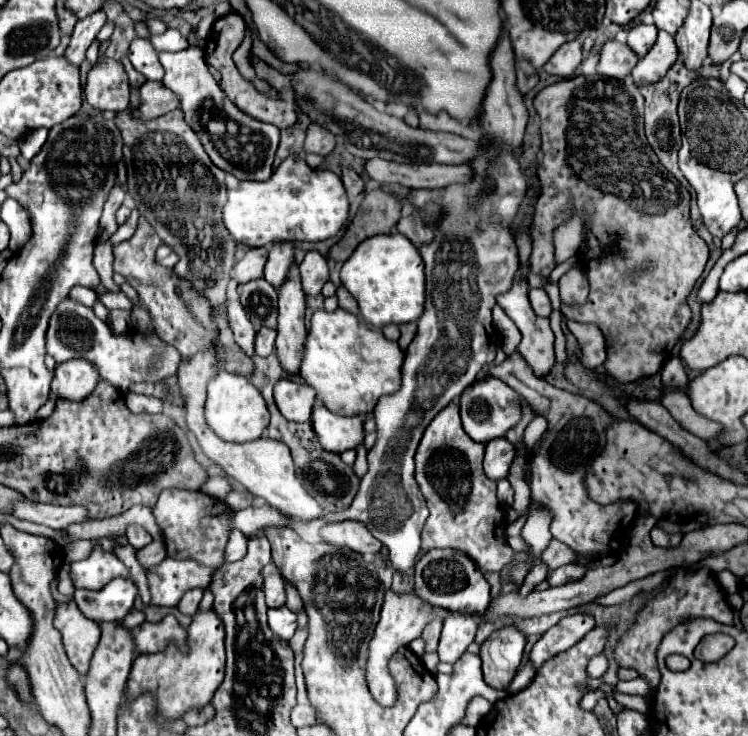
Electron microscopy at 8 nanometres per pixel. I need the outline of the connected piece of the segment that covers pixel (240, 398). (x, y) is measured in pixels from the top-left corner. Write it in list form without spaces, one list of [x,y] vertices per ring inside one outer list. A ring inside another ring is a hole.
[[[220,370],[208,384],[208,402],[206,402],[206,422],[222,440],[254,440],[260,438],[270,422],[270,412],[264,398],[244,376],[230,374]]]

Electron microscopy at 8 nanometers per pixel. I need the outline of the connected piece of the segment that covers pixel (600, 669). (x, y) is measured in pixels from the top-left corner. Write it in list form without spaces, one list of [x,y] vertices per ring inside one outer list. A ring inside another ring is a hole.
[[[604,654],[594,656],[588,664],[588,672],[590,672],[592,678],[602,678],[606,674],[606,670],[608,670],[608,660],[606,660]]]

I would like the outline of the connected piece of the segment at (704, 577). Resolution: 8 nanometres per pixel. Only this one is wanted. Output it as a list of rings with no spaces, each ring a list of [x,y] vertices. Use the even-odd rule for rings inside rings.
[[[700,568],[698,572],[692,572],[692,574],[674,574],[670,578],[668,588],[646,604],[636,624],[622,636],[620,644],[616,646],[618,664],[622,668],[636,668],[640,676],[644,676],[652,684],[652,688],[656,688],[660,682],[656,650],[662,638],[666,636],[666,632],[676,628],[678,624],[688,622],[692,618],[712,618],[722,624],[732,624],[732,608],[728,606],[724,592],[720,590],[718,582],[714,580],[708,568]]]

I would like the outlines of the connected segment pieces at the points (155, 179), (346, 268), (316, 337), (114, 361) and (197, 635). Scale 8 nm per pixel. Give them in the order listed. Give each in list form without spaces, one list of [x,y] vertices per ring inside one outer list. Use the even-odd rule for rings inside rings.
[[[132,90],[132,102],[126,112],[118,112],[116,124],[122,132],[124,140],[124,158],[128,166],[128,194],[134,198],[136,210],[140,216],[144,216],[156,230],[156,234],[164,240],[164,244],[172,246],[174,252],[180,256],[178,264],[174,266],[174,272],[180,278],[188,278],[194,288],[202,290],[212,306],[214,306],[214,316],[218,320],[220,310],[216,308],[218,302],[226,300],[226,284],[228,284],[228,274],[224,272],[224,262],[228,262],[236,250],[234,240],[230,238],[228,230],[222,224],[222,206],[226,202],[226,184],[224,184],[224,172],[212,164],[212,160],[206,156],[196,132],[188,128],[184,122],[184,116],[180,110],[168,112],[156,120],[150,122],[136,122],[130,112],[138,106],[138,90]]]
[[[386,234],[364,240],[344,262],[340,280],[356,298],[364,322],[374,328],[416,322],[424,312],[424,262],[416,246],[402,234]]]
[[[342,308],[336,312],[318,310],[310,320],[302,352],[300,374],[316,390],[326,408],[340,416],[372,412],[378,398],[400,388],[404,352],[396,342],[386,340],[380,330],[368,328],[356,314]]]
[[[66,298],[58,304],[56,312],[50,318],[50,326],[46,332],[46,352],[58,362],[68,362],[74,358],[90,360],[98,366],[100,378],[110,382],[120,392],[126,392],[134,382],[158,382],[174,376],[178,372],[182,356],[170,344],[164,344],[158,336],[142,336],[138,332],[128,334],[112,334],[110,326],[98,320],[92,308]],[[158,356],[156,370],[150,372],[150,360]]]
[[[198,610],[192,616],[192,624],[186,628],[186,632],[188,652],[182,652],[174,642],[170,642],[162,652],[138,656],[132,664],[126,686],[130,698],[136,698],[144,692],[154,694],[158,700],[158,714],[170,720],[180,718],[190,708],[206,706],[224,676],[224,628],[220,616],[214,610]]]

